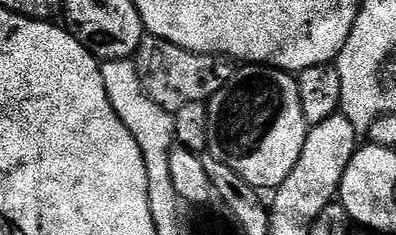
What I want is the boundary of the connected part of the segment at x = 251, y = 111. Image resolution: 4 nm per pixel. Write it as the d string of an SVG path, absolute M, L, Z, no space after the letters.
M243 65L240 71L230 76L217 94L206 100L209 113L209 141L207 151L217 161L225 161L229 169L233 169L249 185L260 189L280 187L293 173L293 165L297 165L297 157L301 157L301 149L305 149L305 137L309 124L301 109L299 84L294 74L280 71L278 67L262 65Z

